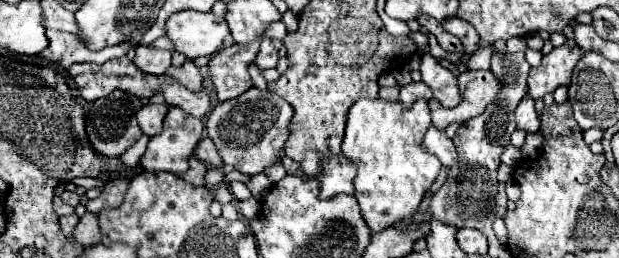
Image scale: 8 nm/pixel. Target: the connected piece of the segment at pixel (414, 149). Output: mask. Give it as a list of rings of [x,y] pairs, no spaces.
[[[361,98],[351,106],[341,152],[357,166],[353,178],[355,196],[361,214],[373,232],[411,218],[435,182],[441,162],[439,158],[433,158],[433,154],[421,150],[421,138],[429,126],[431,114],[425,100],[417,100],[409,110],[401,102],[387,102],[383,98]]]

